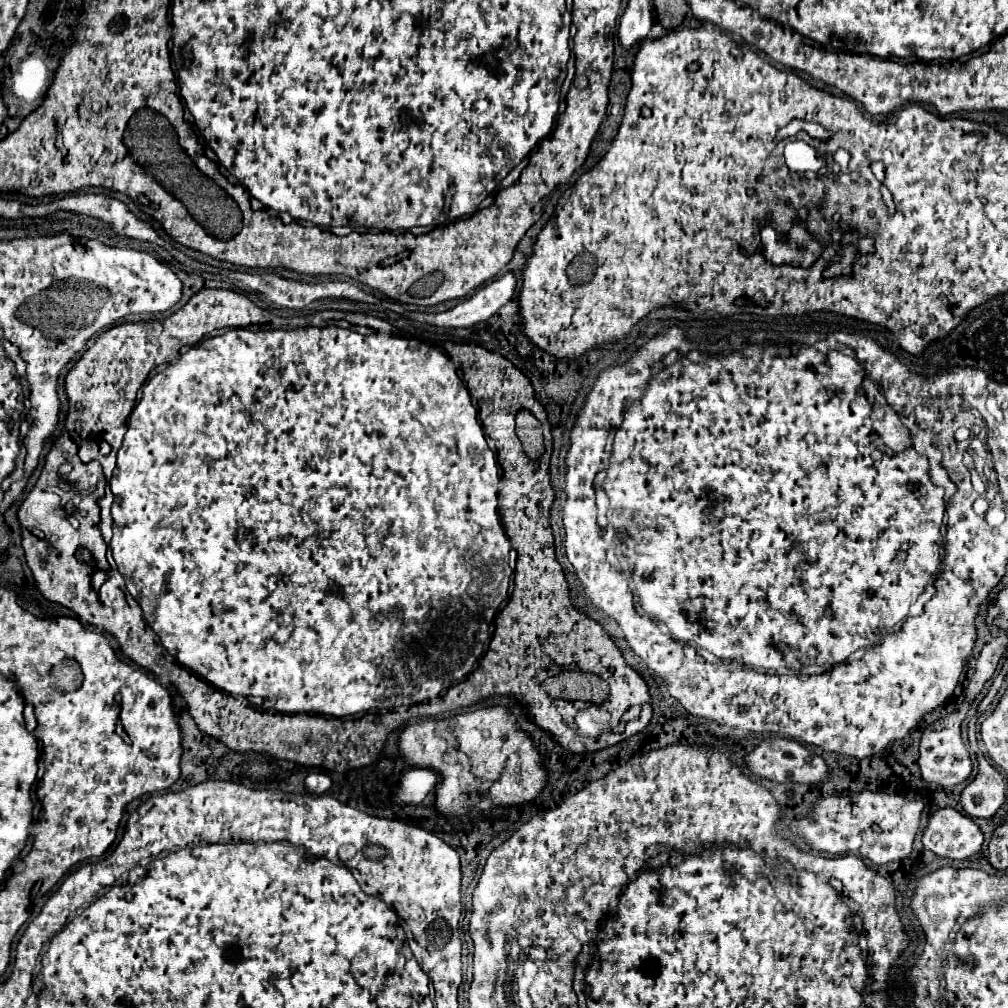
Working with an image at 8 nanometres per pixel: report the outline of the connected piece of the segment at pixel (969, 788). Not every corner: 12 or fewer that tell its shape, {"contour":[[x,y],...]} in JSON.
{"contour":[[978,754],[960,794],[964,812],[990,818],[1004,804],[1004,776]]}

